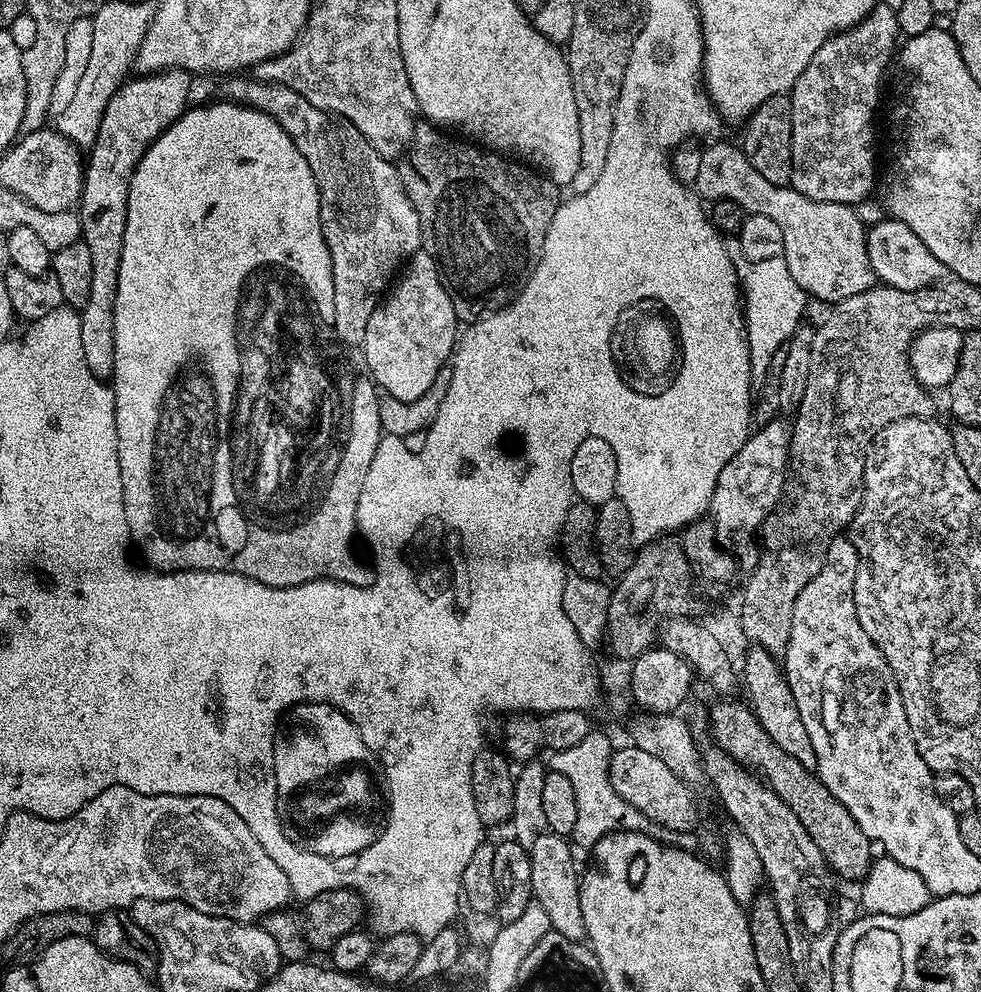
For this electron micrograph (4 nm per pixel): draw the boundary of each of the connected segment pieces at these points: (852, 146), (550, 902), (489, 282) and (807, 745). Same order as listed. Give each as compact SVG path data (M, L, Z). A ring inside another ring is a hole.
M886 2L877 3L876 9L866 19L854 25L852 28L846 28L842 32L829 36L828 41L814 54L810 60L810 66L802 70L798 82L790 90L792 97L792 178L790 186L798 190L811 200L818 202L834 202L835 204L846 204L849 206L860 206L860 203L872 192L872 187L878 184L878 164L876 168L876 107L880 104L880 83L884 80L884 71L888 68L888 63L893 63L894 57L898 52L898 45L901 43L902 33L898 26L896 9L890 7Z
M544 832L536 836L532 847L528 849L530 858L530 882L532 883L532 898L535 903L546 910L550 917L552 931L562 934L571 940L583 941L587 937L586 922L582 922L582 902L580 901L580 877L581 873L576 872L576 860L572 857L573 845L563 836L555 836L552 832Z
M436 126L417 127L416 133L412 135L412 143L406 149L406 157L408 156L408 165L399 169L400 181L404 183L406 194L410 198L410 202L414 206L414 210L418 214L418 222L420 223L420 242L423 251L436 259L436 265L440 267L440 275L444 281L444 289L446 294L450 294L450 302L454 306L454 314L457 321L475 322L481 320L484 316L505 308L510 301L519 294L521 288L528 280L528 275L536 268L537 262L540 260L540 251L544 249L544 239L546 238L546 230L550 230L550 222L554 218L554 214L559 210L562 203L561 189L558 185L545 178L541 173L533 170L531 167L525 166L520 162L513 162L511 159L505 158L503 155L497 154L491 150L481 150L475 143L465 142L463 139L451 140L448 136L443 136L441 129Z
M749 647L742 686L748 690L747 703L758 718L762 730L766 730L772 741L782 746L782 750L786 750L786 754L791 754L797 762L802 762L802 766L815 769L814 742L810 742L810 734L806 734L806 726L798 714L798 702L794 702L794 694L788 685L781 661L762 647Z

